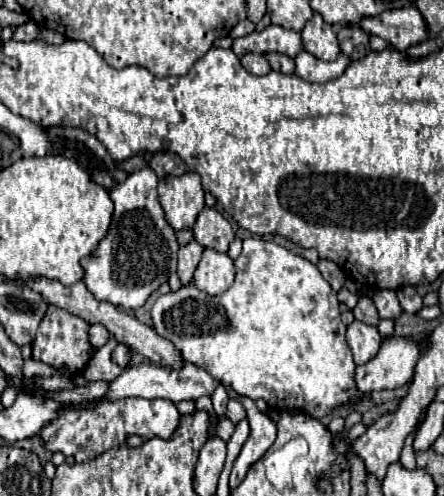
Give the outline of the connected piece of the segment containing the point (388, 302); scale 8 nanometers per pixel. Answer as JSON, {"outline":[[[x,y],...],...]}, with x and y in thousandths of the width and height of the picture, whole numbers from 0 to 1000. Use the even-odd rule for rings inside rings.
{"outline":[[[863,583],[863,587],[849,587],[845,595],[840,595],[840,607],[845,607],[845,615],[849,615],[849,623],[854,623],[854,635],[867,643],[894,643],[899,635],[903,635],[903,615],[899,615],[899,607],[894,607],[894,595],[890,595],[890,587],[876,587],[876,583]]]}

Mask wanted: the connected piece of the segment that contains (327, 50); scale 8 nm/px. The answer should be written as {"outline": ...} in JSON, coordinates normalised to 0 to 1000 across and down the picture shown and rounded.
{"outline":[[[714,26],[691,42],[691,50],[678,63],[678,75],[682,75],[682,99],[709,111],[714,119],[750,123],[768,107],[750,50],[732,46]]]}

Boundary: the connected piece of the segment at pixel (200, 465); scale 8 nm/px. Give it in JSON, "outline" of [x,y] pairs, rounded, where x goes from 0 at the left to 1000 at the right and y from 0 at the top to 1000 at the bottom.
{"outline":[[[480,881],[453,905],[435,966],[493,966],[507,938],[507,889]]]}

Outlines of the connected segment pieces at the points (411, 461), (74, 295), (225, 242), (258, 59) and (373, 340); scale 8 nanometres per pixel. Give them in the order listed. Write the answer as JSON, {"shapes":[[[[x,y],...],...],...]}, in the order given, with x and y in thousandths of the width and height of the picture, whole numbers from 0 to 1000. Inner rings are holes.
{"shapes":[[[[921,877],[921,881],[917,881],[912,901],[908,901],[908,909],[903,909],[903,921],[899,921],[903,938],[908,938],[912,946],[921,946],[921,950],[930,950],[930,946],[939,942],[939,938],[935,938],[935,909],[930,909],[926,893],[930,893],[930,877]]],[[[88,558],[88,563],[70,563],[70,567],[61,567],[56,575],[65,575],[74,587],[92,591],[97,603],[101,603],[106,611],[128,615],[128,619],[137,619],[137,623],[151,623],[155,631],[164,631],[164,635],[191,643],[200,655],[218,655],[218,651],[232,655],[232,659],[236,659],[236,663],[241,663],[241,667],[245,667],[268,692],[282,692],[286,700],[295,700],[300,708],[318,712],[318,716],[331,720],[336,728],[345,728],[345,732],[358,728],[363,736],[385,740],[385,744],[403,744],[403,740],[412,740],[412,728],[408,728],[408,720],[399,716],[399,708],[394,708],[394,700],[390,700],[385,688],[358,679],[336,655],[313,651],[300,635],[273,631],[259,615],[236,611],[236,607],[218,607],[218,603],[196,587],[196,579],[187,575],[187,567],[173,567],[169,575],[155,575],[155,579],[151,579],[151,575],[137,575],[133,567],[115,567],[115,563]]],[[[462,417],[439,454],[435,454],[439,486],[453,498],[471,498],[484,506],[507,510],[516,502],[516,490],[529,482],[529,466],[520,450],[484,421],[484,417]]],[[[556,107],[543,115],[543,131],[570,151],[601,151],[610,143],[601,119],[588,107]]],[[[795,647],[782,659],[782,696],[795,708],[795,728],[804,736],[831,732],[831,724],[840,724],[840,716],[849,716],[858,700],[858,675],[849,659],[822,655],[813,647]]]]}

